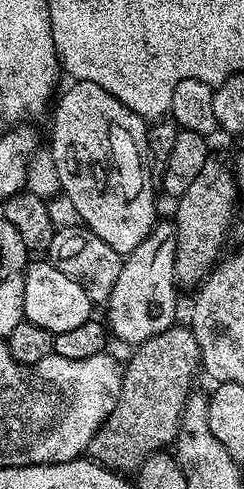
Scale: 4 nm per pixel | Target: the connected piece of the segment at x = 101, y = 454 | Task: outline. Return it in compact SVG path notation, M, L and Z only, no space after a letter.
M174 326L155 334L147 342L132 349L133 357L123 368L118 401L141 400L141 412L114 411L99 426L91 438L88 459L94 460L113 472L136 473L139 466L147 463L150 454L161 452L176 441L180 432L180 420L185 403L194 391L193 379L201 368L199 342L195 342L192 327Z

